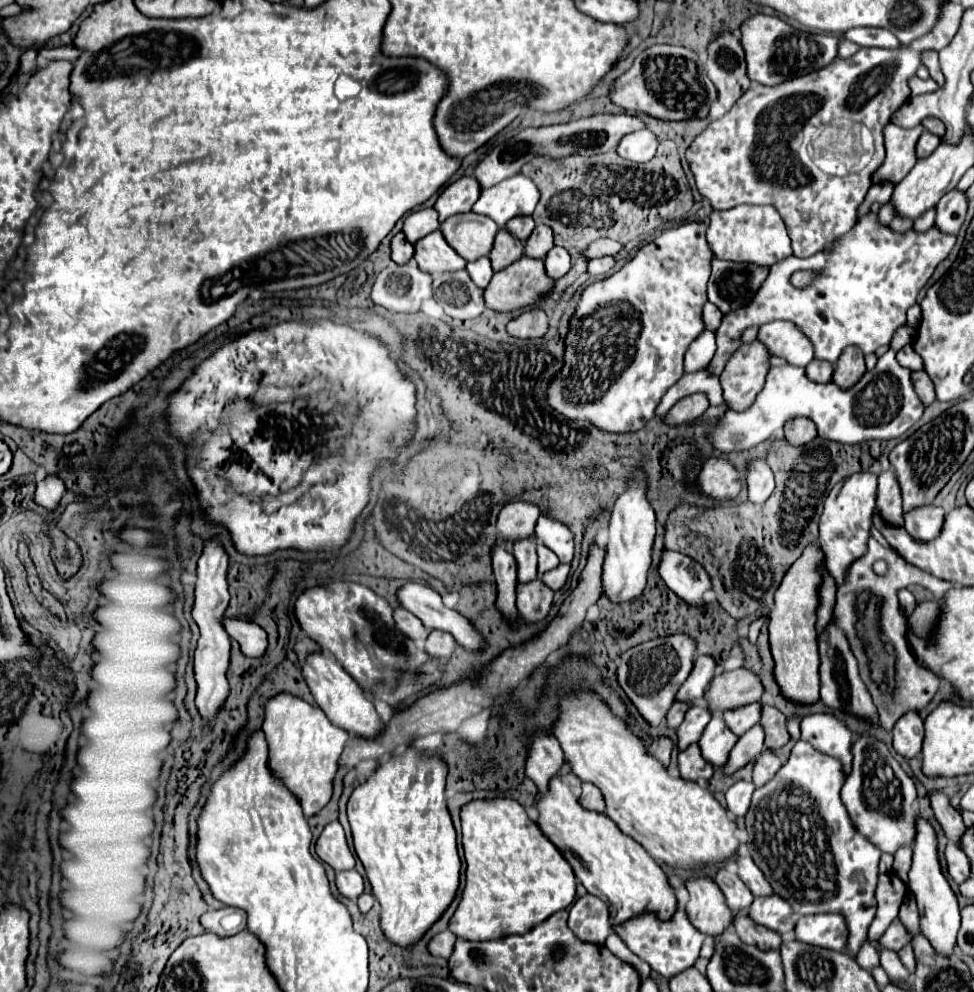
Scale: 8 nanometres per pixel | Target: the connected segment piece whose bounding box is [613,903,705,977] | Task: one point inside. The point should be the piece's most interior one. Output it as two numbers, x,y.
670,946

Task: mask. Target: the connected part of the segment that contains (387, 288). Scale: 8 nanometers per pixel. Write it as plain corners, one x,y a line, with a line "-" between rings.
415,259
405,265
391,263
373,285
371,299
391,313
417,313
421,303
431,297
431,275
423,273

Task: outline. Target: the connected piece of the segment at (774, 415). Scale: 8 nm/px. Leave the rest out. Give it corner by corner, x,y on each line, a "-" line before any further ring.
889,349
887,353
883,353
875,365
873,371
867,371
861,381
857,385
853,385
847,391
837,389
837,385
829,383
829,385
821,385
815,381
809,381
805,375
803,367
793,367
793,365
781,365
781,367
771,367
767,373
767,381
761,389
761,393
757,395
757,401
745,411
745,413
733,413
727,411
723,415
721,425
715,425
709,439
713,443
715,449
719,451
743,451
743,449
751,449
763,441
767,441
773,433
781,431
785,421
791,421
795,417
809,417
819,431
821,439
829,439
829,441
837,441
837,443
845,443
845,445
857,445
863,441
871,441
871,439
895,439
901,437
915,421
921,419
923,415
923,405
913,389
913,383
909,379
909,369
897,365
895,361
895,351

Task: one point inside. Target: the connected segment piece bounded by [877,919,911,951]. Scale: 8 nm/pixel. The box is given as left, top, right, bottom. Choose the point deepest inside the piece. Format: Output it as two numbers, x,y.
895,937

